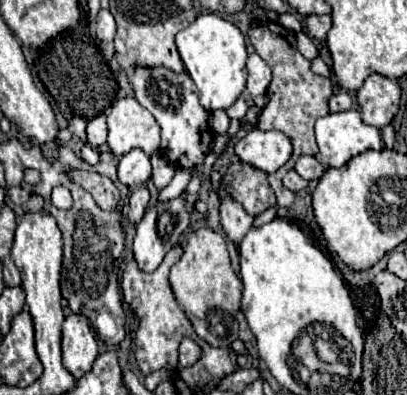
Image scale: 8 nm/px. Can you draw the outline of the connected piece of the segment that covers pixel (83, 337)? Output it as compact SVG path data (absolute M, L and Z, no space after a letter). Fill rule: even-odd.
M69 315L63 323L63 365L75 377L91 371L99 347L89 321L83 315Z

